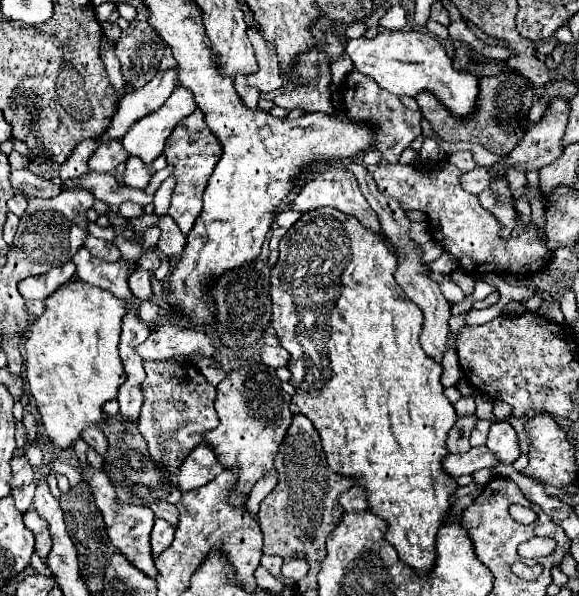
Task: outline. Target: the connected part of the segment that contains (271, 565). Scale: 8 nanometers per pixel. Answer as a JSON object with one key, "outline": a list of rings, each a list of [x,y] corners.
{"outline":[[[264,554],[260,560],[260,565],[268,570],[273,577],[279,580],[282,579],[280,569],[281,563],[283,563],[283,558],[279,556],[269,556]]]}

